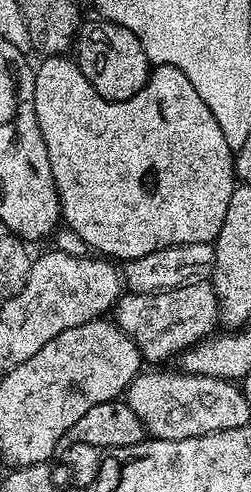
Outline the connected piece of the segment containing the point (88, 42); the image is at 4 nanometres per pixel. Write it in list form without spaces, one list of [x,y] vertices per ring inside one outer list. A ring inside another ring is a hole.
[[[95,17],[92,23],[84,22],[77,34],[78,49],[77,62],[81,73],[101,97],[125,101],[137,94],[148,81],[149,60],[145,49],[141,49],[141,41],[121,25],[109,23],[102,17]]]

